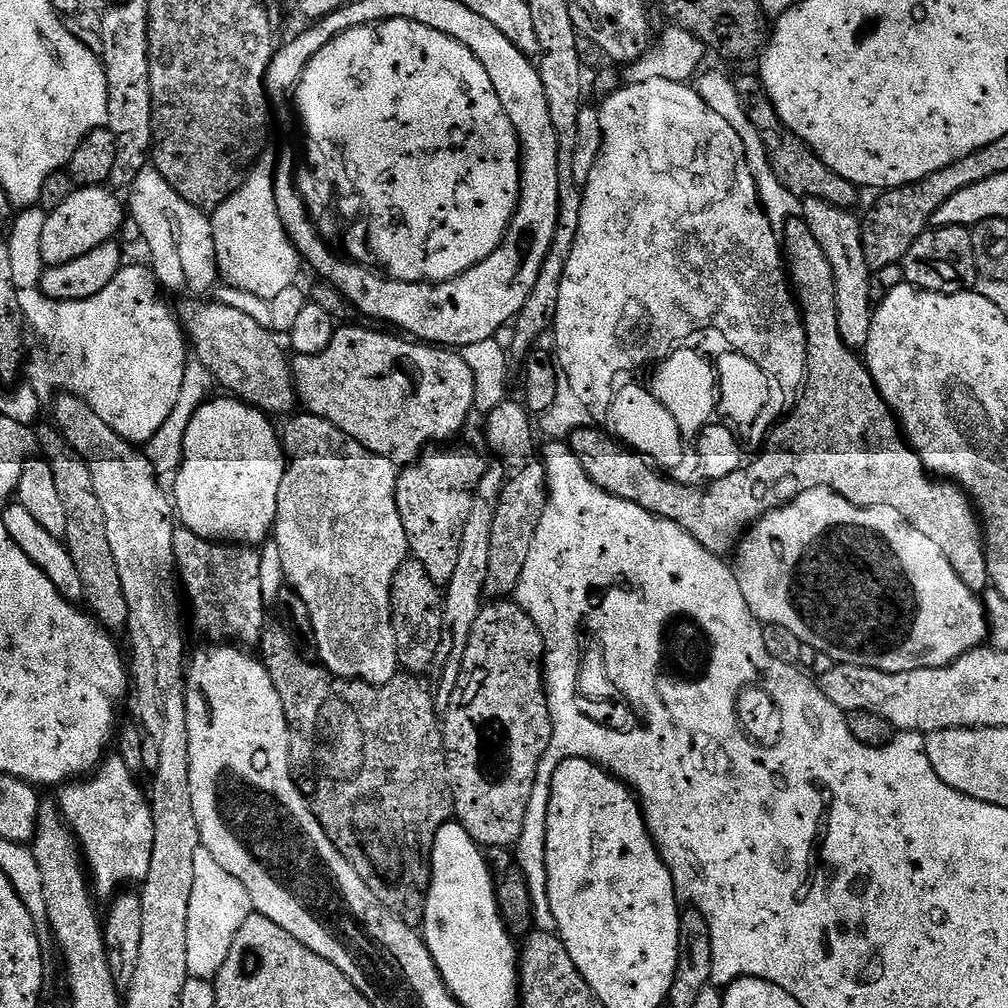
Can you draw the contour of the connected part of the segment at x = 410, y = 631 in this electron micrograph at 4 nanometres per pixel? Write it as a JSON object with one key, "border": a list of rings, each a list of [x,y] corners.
{"border":[[[409,558],[396,571],[392,583],[392,624],[396,628],[398,664],[405,673],[424,674],[431,669],[442,639],[444,601],[441,589],[426,574],[419,560]]]}

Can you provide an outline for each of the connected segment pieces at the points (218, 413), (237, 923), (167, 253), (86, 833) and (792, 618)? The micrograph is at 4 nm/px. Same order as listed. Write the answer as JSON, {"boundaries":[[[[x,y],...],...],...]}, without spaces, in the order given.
{"boundaries":[[[[239,398],[227,399],[209,399],[197,408],[194,418],[190,418],[184,439],[184,459],[174,473],[176,489],[171,489],[170,496],[179,523],[203,540],[233,546],[260,546],[269,539],[276,522],[278,486],[282,486],[286,453],[277,429],[276,432],[272,429],[273,421],[265,413]]],[[[200,847],[198,854],[194,854],[194,890],[190,894],[190,910],[186,922],[186,966],[189,977],[208,980],[220,973],[220,967],[224,965],[230,954],[230,946],[234,942],[238,930],[244,925],[246,918],[253,915],[253,912],[252,896],[246,890],[246,886],[242,882],[238,882],[238,878],[234,878],[234,874],[222,870],[222,866],[218,866],[214,862],[214,858],[206,849]]],[[[145,170],[138,174],[133,182],[130,195],[132,195],[132,208],[130,204],[130,216],[136,219],[148,248],[152,251],[151,263],[154,265],[154,272],[157,277],[166,279],[172,283],[176,292],[184,292],[189,288],[192,294],[208,294],[212,287],[218,284],[218,269],[216,267],[216,247],[212,237],[211,219],[201,209],[190,206],[183,198],[176,193],[162,178],[162,174],[155,170]]],[[[119,754],[110,756],[101,759],[98,767],[87,778],[63,785],[59,789],[58,805],[63,823],[76,837],[83,863],[90,873],[91,891],[97,897],[107,898],[115,897],[122,886],[131,885],[128,884],[131,880],[142,882],[148,877],[154,846],[149,801],[132,781],[134,772],[127,768],[123,758]]],[[[815,487],[814,490],[804,491],[800,496],[789,499],[788,503],[781,508],[775,508],[773,512],[768,512],[760,517],[744,533],[735,556],[736,581],[756,619],[764,625],[788,627],[802,644],[813,647],[823,657],[832,658],[832,662],[836,664],[862,666],[863,668],[882,670],[886,673],[941,668],[951,664],[962,654],[981,647],[990,634],[990,622],[981,599],[972,594],[966,595],[963,591],[960,591],[961,593],[943,592],[953,584],[955,586],[956,575],[951,560],[936,542],[931,541],[926,537],[926,534],[922,534],[920,530],[913,527],[905,516],[900,511],[894,510],[893,507],[858,507],[828,487]]]]}

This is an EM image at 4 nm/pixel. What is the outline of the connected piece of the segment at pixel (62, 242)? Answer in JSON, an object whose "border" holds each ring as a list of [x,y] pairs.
{"border":[[[80,186],[69,194],[59,206],[48,212],[46,226],[40,229],[40,258],[45,265],[55,266],[57,264],[69,264],[74,258],[82,258],[82,254],[90,254],[98,246],[109,243],[112,236],[120,228],[124,216],[126,220],[126,208],[120,205],[120,200],[115,191],[104,186]]]}

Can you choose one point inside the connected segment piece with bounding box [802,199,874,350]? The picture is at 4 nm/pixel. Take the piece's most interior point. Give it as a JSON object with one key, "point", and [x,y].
{"point":[839,232]}

